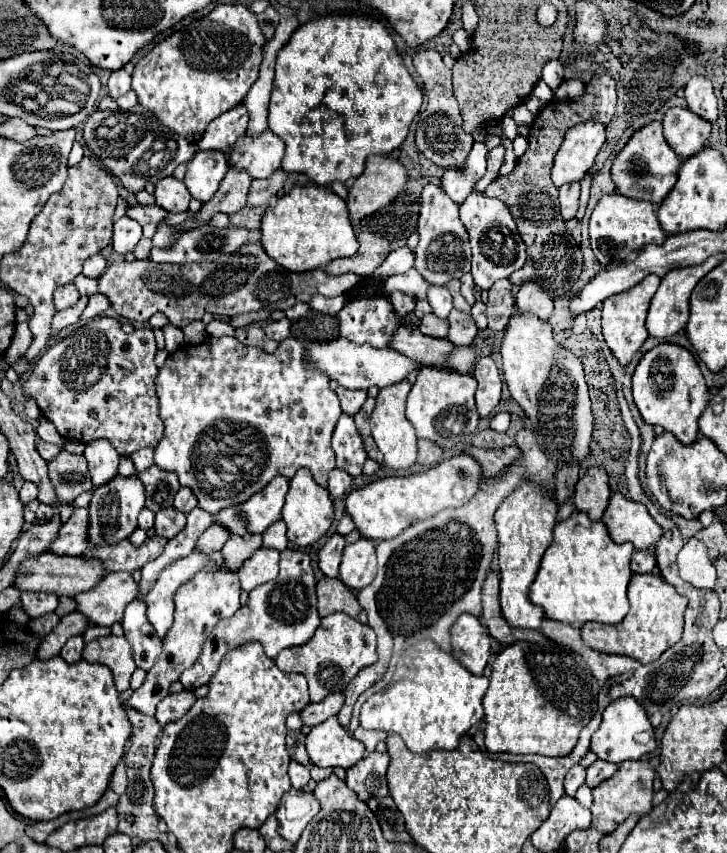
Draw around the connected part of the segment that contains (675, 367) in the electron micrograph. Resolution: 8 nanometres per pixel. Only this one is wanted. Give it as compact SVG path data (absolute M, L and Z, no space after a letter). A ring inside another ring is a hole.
M660 344L646 352L632 376L632 394L642 418L648 424L672 432L684 444L698 438L698 418L710 400L710 392L690 350L678 344Z

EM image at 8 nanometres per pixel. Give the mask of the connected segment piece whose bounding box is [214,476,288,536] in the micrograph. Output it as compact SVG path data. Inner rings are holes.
M278 476L266 488L262 488L254 498L246 500L242 506L232 506L214 516L216 522L224 524L232 534L264 532L272 522L280 518L284 506L284 496L288 492L288 478Z

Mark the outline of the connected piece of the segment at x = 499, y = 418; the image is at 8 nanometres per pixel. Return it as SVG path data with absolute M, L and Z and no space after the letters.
M498 412L498 414L492 418L490 426L492 426L494 430L498 430L498 432L506 432L508 426L510 426L510 414L508 414L508 412Z

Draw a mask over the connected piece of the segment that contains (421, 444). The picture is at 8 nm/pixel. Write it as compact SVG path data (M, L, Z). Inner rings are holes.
M418 440L418 464L422 466L434 466L442 460L444 450L428 440Z

